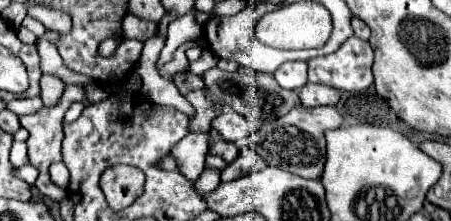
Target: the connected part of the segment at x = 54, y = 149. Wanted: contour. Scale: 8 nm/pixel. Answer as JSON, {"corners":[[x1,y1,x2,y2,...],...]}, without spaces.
{"corners":[[67,85,67,87,65,87,65,93,63,93,63,97,61,97,61,101,59,101,59,105,55,105,55,107,41,107,37,113,21,117,21,125,29,131,29,137,27,137,27,141,25,141,25,143,27,143,29,165,33,165,35,169,39,169,39,177,37,177,37,181,35,181,35,187,37,187,43,195,47,195,47,197,51,197,51,199,55,199,55,201,61,201,61,197,65,195,65,191,59,189,57,185,53,185,53,183,49,181,49,165,63,159,63,153,61,153,63,115,65,115,67,107,69,107,73,101,83,101,85,106,90,105,90,103,87,103,85,95,83,95,83,87]]}

